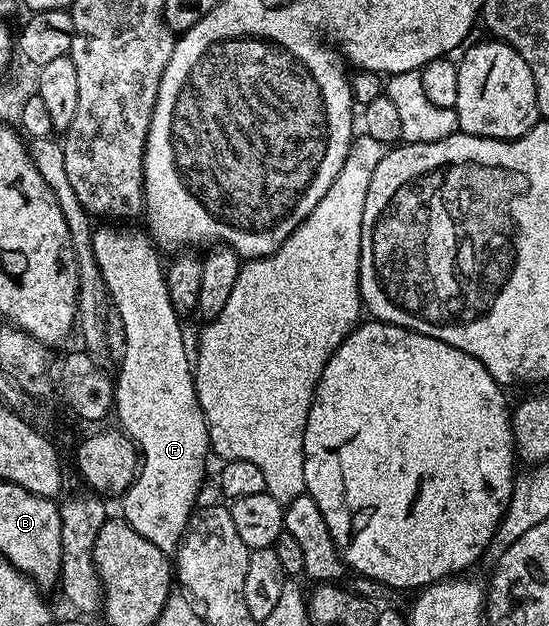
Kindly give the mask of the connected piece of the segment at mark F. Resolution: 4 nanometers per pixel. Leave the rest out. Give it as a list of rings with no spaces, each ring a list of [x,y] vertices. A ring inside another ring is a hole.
[[[102,223],[102,226],[95,228],[92,233],[92,247],[96,255],[96,263],[102,272],[102,278],[106,284],[106,295],[109,304],[118,312],[118,317],[122,320],[122,362],[118,365],[118,373],[116,372],[116,384],[114,387],[114,407],[113,412],[118,413],[117,424],[120,426],[121,432],[125,433],[131,441],[134,442],[139,454],[140,464],[134,482],[126,488],[125,493],[121,494],[122,510],[120,516],[133,529],[140,531],[140,535],[144,535],[144,539],[148,539],[148,543],[156,543],[156,547],[160,547],[160,551],[164,551],[167,555],[173,554],[177,550],[178,545],[182,542],[182,536],[186,534],[186,528],[190,522],[190,515],[194,512],[199,504],[198,492],[202,489],[202,480],[206,477],[206,456],[211,456],[210,436],[208,435],[208,423],[204,419],[204,411],[198,402],[196,395],[196,387],[194,386],[194,366],[192,364],[191,354],[186,354],[186,341],[182,338],[182,325],[180,316],[172,307],[172,299],[168,299],[168,287],[166,286],[166,271],[164,261],[161,261],[159,250],[156,248],[149,232],[138,229],[121,229],[118,223]]]

